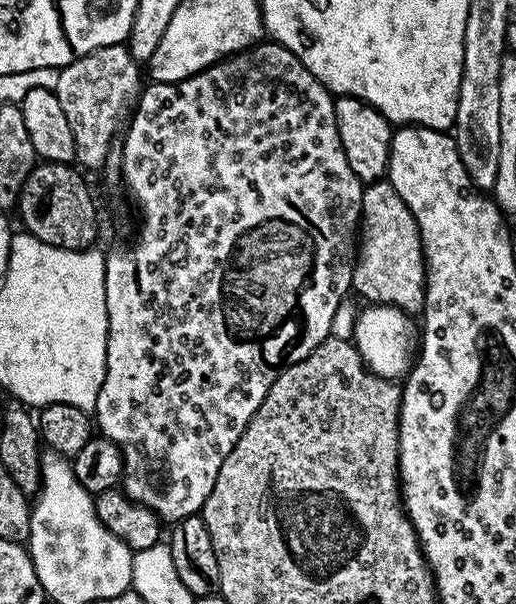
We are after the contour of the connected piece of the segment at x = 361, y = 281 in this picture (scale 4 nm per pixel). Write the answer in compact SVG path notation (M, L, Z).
M380 181L364 186L361 209L361 238L355 266L351 268L354 294L371 305L396 307L408 313L422 312L427 292L427 262L423 260L417 221L409 213L409 205L397 197L397 189L391 183Z

